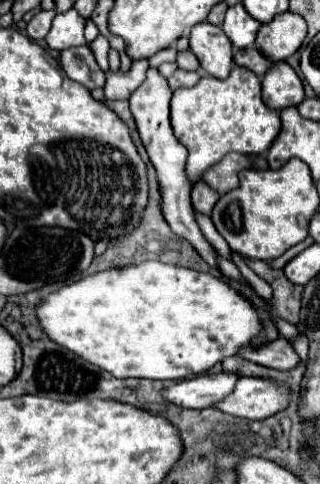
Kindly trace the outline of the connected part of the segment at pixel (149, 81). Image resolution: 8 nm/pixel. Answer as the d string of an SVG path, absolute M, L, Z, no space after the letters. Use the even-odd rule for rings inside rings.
M151 69L147 71L147 79L131 93L131 113L133 113L133 119L135 119L135 125L137 125L137 131L139 131L139 137L141 137L141 143L143 147L147 149L147 155L157 171L157 179L159 179L159 193L161 193L161 211L163 211L163 217L165 221L169 223L171 231L189 241L195 251L203 257L203 261L213 267L213 269L219 269L219 261L217 261L217 253L215 249L211 247L211 243L203 237L197 221L195 221L195 213L193 213L193 207L191 207L191 199L189 199L189 193L191 193L191 181L185 173L185 161L187 161L187 149L175 141L175 135L171 133L171 123L169 123L169 101L171 101L171 95L173 91L169 89L167 85L167 79L163 79L159 75L157 69Z

